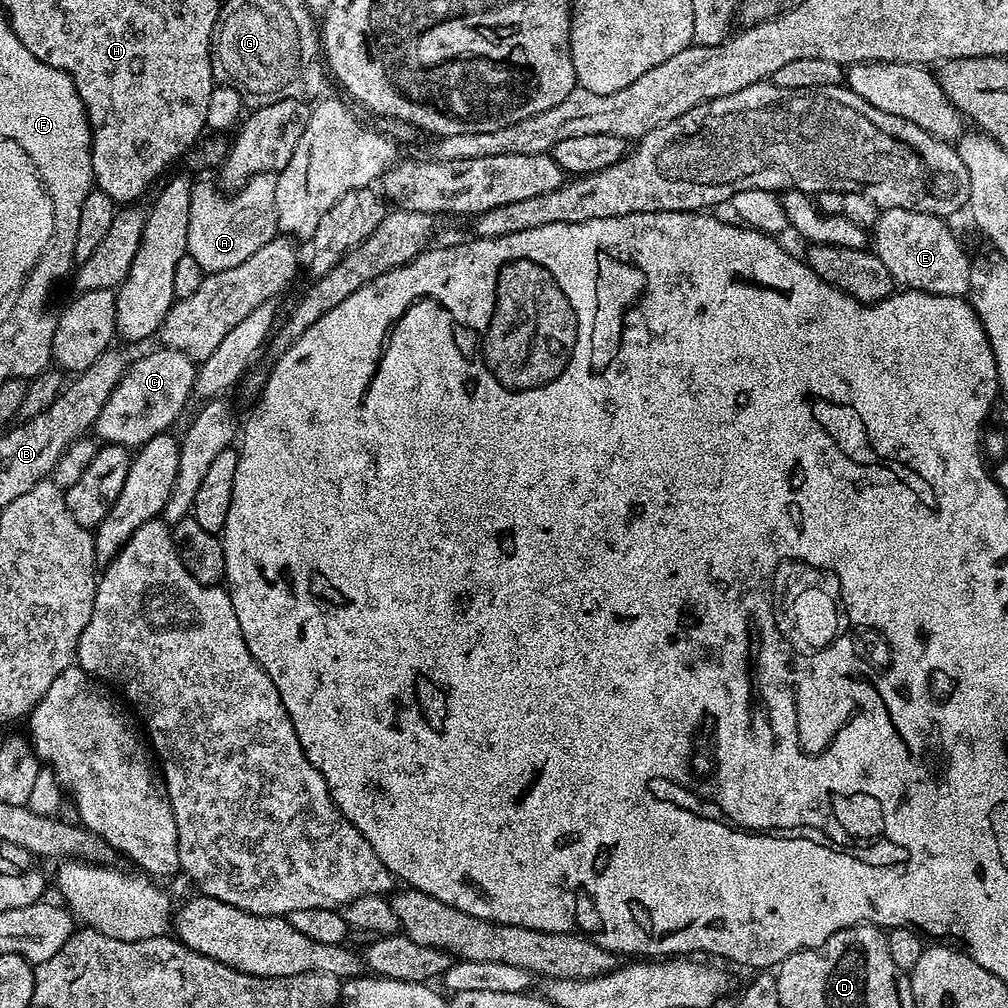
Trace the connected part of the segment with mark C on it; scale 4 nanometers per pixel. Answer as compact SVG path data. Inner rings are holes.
M160 346L157 352L149 356L133 359L124 369L124 376L114 386L110 398L106 398L100 416L94 425L94 432L101 436L104 444L120 444L129 450L139 450L150 438L167 433L168 428L184 412L188 404L188 396L193 395L192 387L196 381L197 365L189 356L167 346Z

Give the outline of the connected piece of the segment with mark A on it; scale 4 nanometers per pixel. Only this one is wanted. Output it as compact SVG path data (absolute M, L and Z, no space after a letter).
M259 172L254 174L249 180L244 181L235 189L233 196L223 196L216 188L211 188L208 184L197 183L192 190L190 198L190 234L186 234L188 243L188 255L202 266L202 270L209 272L221 272L230 270L234 266L239 266L241 262L246 262L250 254L262 250L266 242L275 240L278 235L276 226L276 191L278 182L277 173Z

